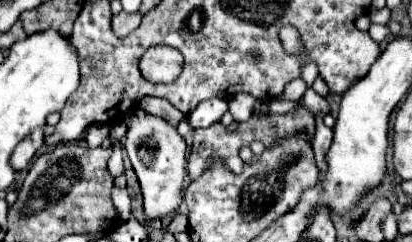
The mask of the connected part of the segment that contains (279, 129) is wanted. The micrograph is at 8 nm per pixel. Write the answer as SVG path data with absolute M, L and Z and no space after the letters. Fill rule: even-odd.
M297 108L295 112L289 112L289 114L269 114L269 116L263 116L263 118L253 116L251 120L247 120L243 124L233 122L231 126L227 126L227 130L223 130L223 126L219 122L213 124L213 126L209 126L209 128L197 128L195 130L195 138L193 138L193 152L191 152L189 166L187 166L189 178L195 180L197 176L201 176L203 170L205 170L205 164L211 162L213 158L215 160L223 160L223 164L231 172L241 174L243 172L243 166L245 166L245 162L239 156L241 146L249 146L255 140L261 140L267 146L275 146L275 144L279 144L279 138L277 136L283 136L285 138L285 136L289 136L293 132L309 132L313 136L313 114L309 110ZM213 152L217 152L217 154L213 156Z

